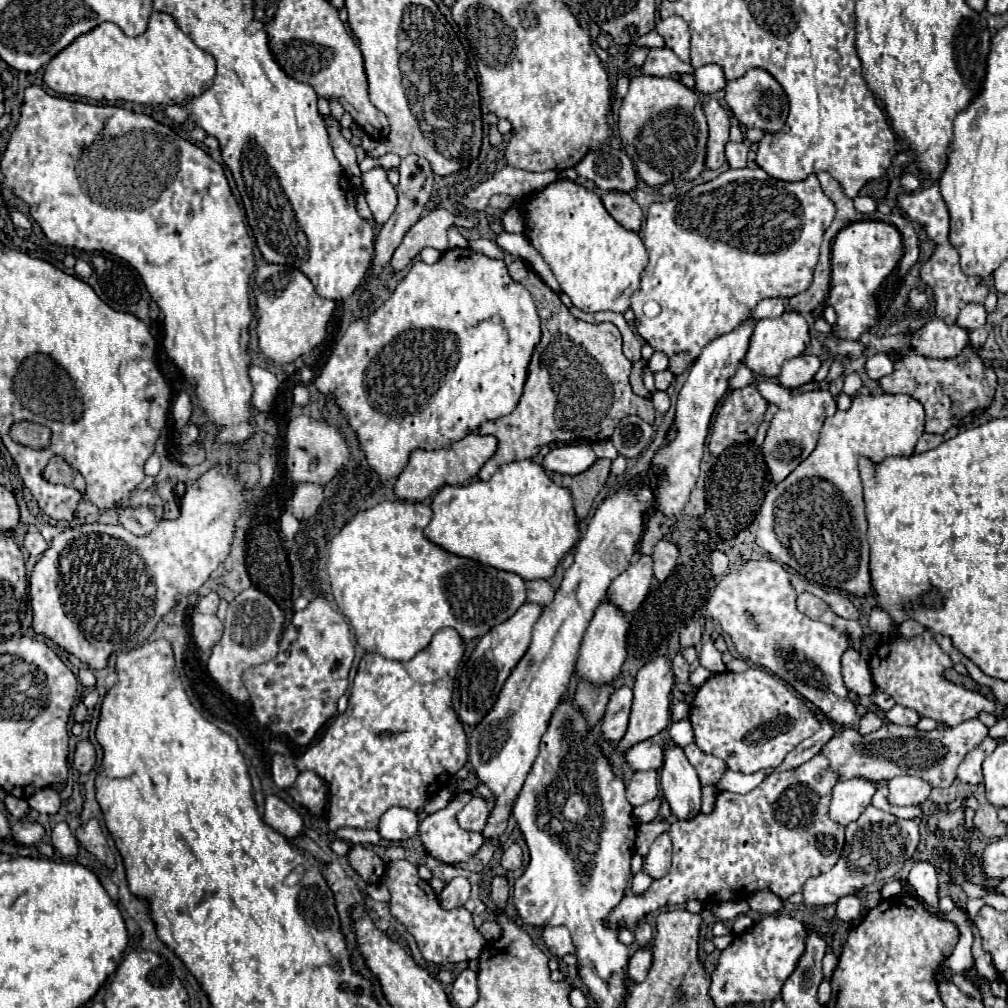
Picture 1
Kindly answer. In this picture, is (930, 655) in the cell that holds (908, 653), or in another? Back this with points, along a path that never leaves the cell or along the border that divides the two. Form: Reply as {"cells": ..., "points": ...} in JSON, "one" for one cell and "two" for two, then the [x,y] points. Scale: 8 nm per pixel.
{"cells":"one","points":[[920,667]]}

